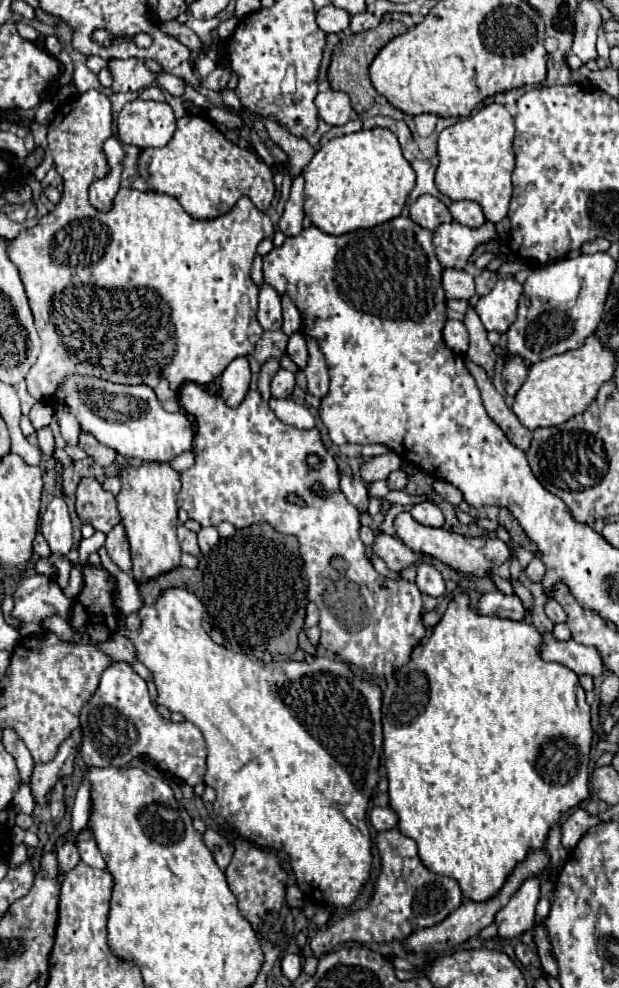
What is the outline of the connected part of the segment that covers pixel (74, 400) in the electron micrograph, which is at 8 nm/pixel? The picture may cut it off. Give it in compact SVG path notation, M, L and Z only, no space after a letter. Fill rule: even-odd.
M69 375L59 387L55 401L65 405L59 409L75 413L83 431L135 461L171 461L193 445L193 427L187 415L165 411L155 391L147 385L115 385L97 377Z

